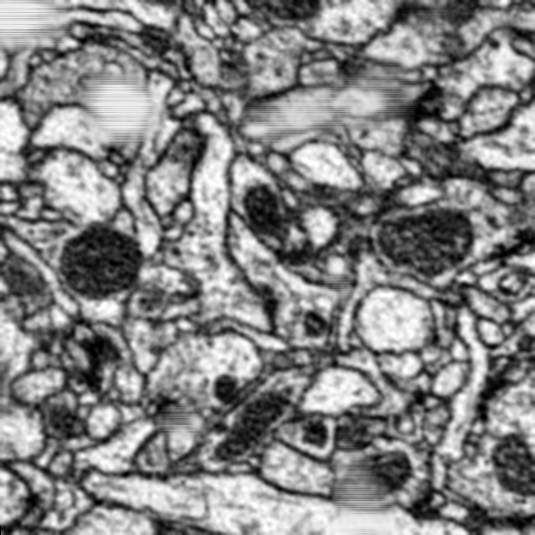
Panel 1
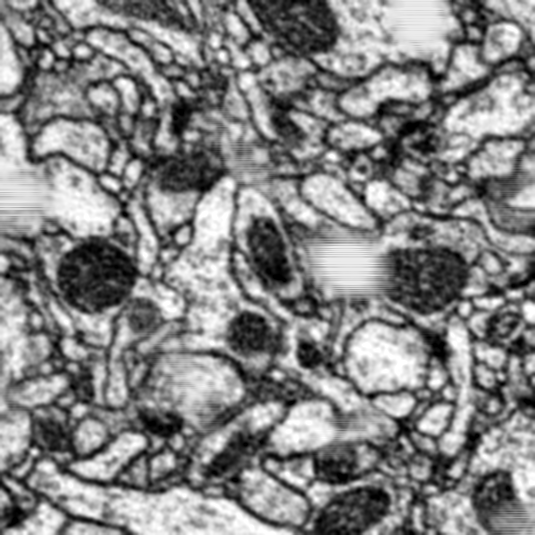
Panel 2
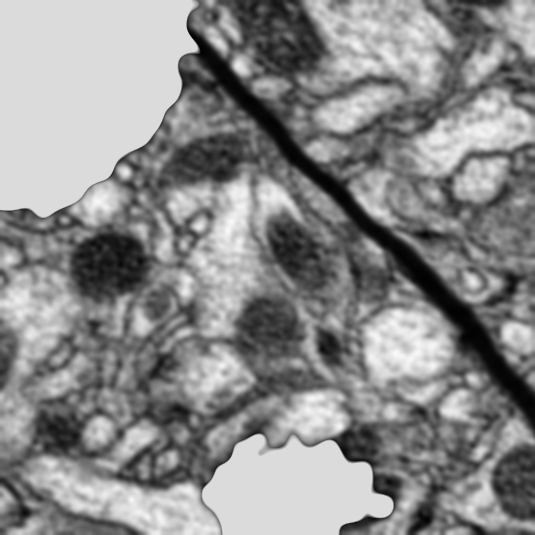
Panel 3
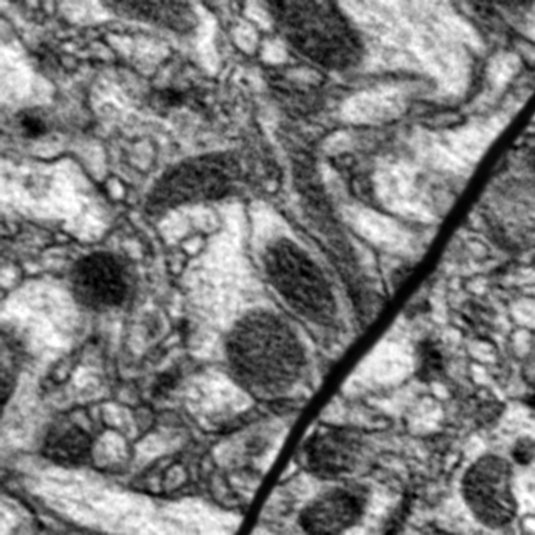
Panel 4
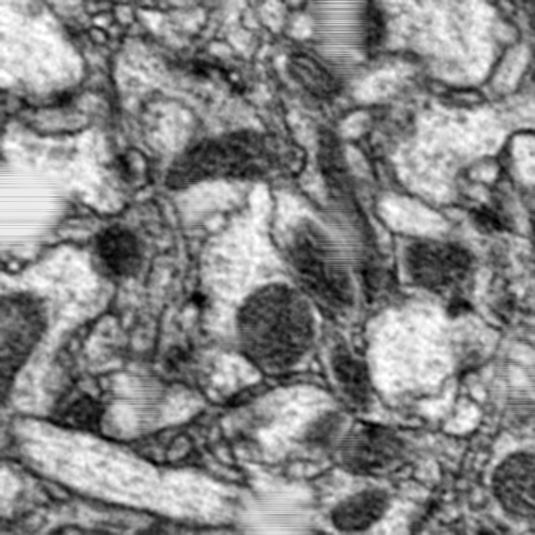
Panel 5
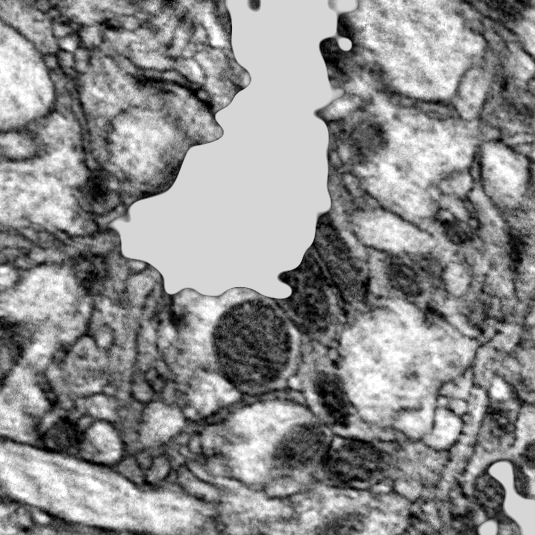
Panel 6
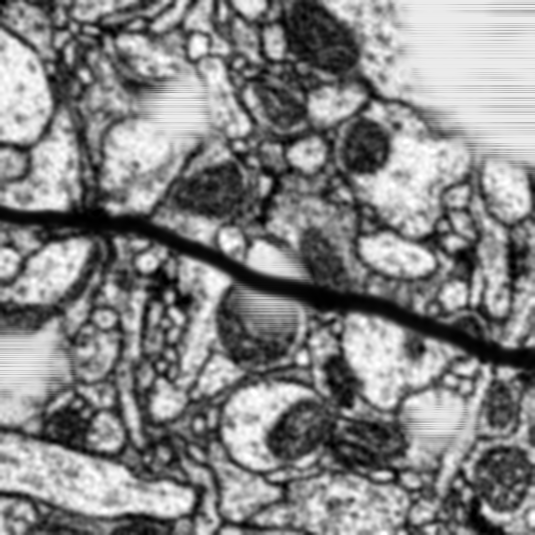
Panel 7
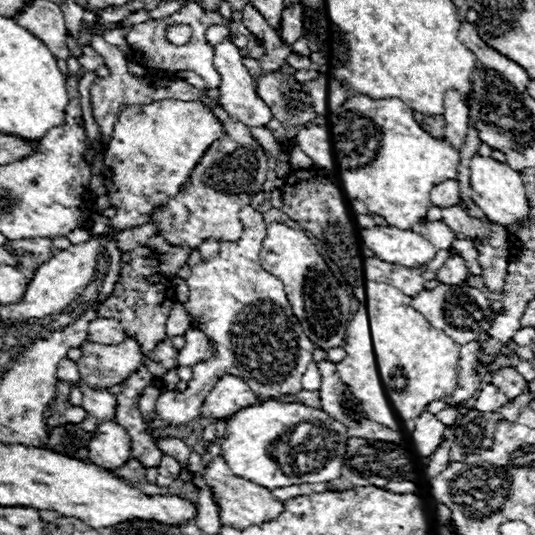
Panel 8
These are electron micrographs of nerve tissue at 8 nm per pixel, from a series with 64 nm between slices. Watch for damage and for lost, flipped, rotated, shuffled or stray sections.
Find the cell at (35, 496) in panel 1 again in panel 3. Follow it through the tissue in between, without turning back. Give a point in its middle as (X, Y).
(31, 503)

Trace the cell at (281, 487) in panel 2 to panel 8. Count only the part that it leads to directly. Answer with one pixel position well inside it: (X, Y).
(243, 505)

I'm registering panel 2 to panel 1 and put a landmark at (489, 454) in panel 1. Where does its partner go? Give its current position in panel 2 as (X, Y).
(470, 494)

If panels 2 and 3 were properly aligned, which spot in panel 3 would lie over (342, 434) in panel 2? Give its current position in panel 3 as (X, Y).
(359, 420)

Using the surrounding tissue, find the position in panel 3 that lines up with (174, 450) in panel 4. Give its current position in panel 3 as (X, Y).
(167, 436)

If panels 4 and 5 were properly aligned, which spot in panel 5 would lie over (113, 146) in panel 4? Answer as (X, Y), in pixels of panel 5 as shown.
(136, 120)

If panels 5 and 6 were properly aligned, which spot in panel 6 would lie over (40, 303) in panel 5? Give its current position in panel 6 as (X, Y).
(15, 327)

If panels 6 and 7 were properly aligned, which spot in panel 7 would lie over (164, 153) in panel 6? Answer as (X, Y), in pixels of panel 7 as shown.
(161, 169)

